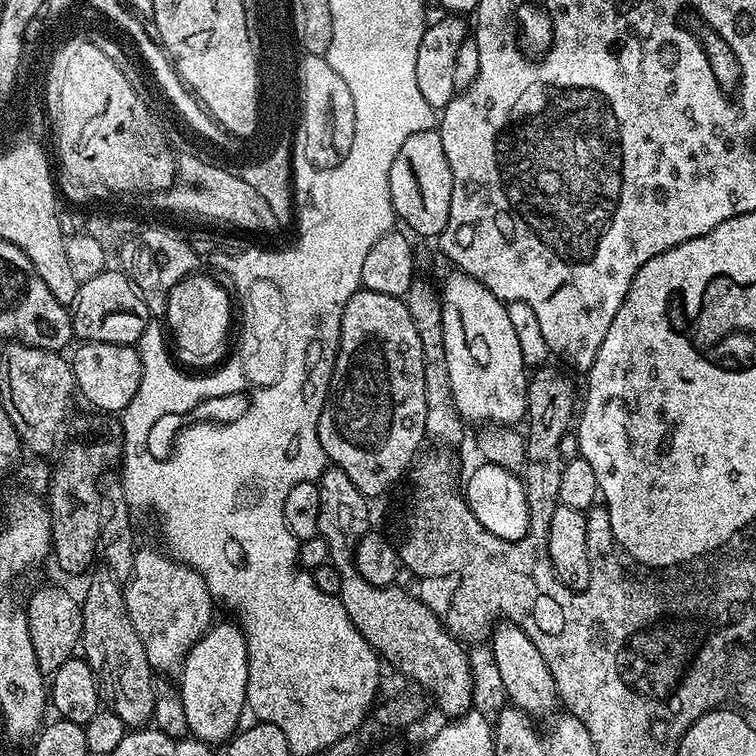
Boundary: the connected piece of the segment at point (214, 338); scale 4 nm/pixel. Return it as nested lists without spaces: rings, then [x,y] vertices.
[[[193,274],[182,278],[178,286],[170,290],[168,305],[163,315],[166,332],[170,337],[171,351],[175,359],[188,370],[215,369],[230,351],[228,331],[231,328],[233,331],[234,328],[234,304],[230,299],[229,289],[224,289],[218,281],[211,280],[208,276],[200,275]]]

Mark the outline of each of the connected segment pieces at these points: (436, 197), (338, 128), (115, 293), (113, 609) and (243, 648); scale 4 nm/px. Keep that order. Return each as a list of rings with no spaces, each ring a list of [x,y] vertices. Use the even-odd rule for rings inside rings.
[[[429,130],[410,134],[402,150],[398,150],[398,158],[394,158],[394,166],[390,166],[388,177],[390,178],[390,198],[396,211],[397,221],[401,225],[404,223],[403,227],[409,233],[417,232],[420,236],[439,237],[450,218],[450,198],[452,197],[450,162],[446,162],[446,150],[442,150],[442,138],[439,131]]]
[[[327,55],[303,57],[298,71],[298,144],[304,147],[304,156],[314,167],[327,170],[338,166],[354,142],[354,98],[350,86],[338,78],[334,66],[330,66]]]
[[[106,270],[83,281],[71,309],[72,334],[80,342],[135,345],[146,330],[150,313],[146,302],[123,271]]]
[[[103,564],[97,565],[89,578],[90,582],[81,599],[83,634],[80,648],[83,659],[94,674],[101,705],[107,711],[118,714],[125,727],[143,727],[151,721],[156,701],[156,686],[152,678],[154,670],[149,666],[145,648],[130,622],[119,580]]]
[[[213,623],[188,651],[179,673],[178,691],[186,709],[188,731],[209,746],[223,745],[241,727],[240,715],[248,703],[248,647],[243,635],[232,628]]]

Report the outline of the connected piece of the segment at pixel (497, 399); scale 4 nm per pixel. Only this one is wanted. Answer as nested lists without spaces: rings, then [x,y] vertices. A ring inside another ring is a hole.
[[[452,270],[452,273],[445,278],[444,289],[439,289],[438,297],[440,299],[440,309],[442,310],[442,335],[446,337],[446,366],[450,366],[450,390],[454,390],[454,402],[461,417],[463,417],[465,421],[486,420],[482,422],[487,422],[489,425],[519,425],[519,420],[521,423],[526,416],[528,406],[528,393],[526,389],[528,387],[529,377],[526,375],[526,365],[522,358],[522,350],[518,347],[518,337],[514,335],[514,326],[510,322],[508,304],[505,303],[505,301],[499,300],[494,294],[490,294],[490,290],[486,290],[486,286],[482,286],[482,282],[470,278],[459,270]]]

